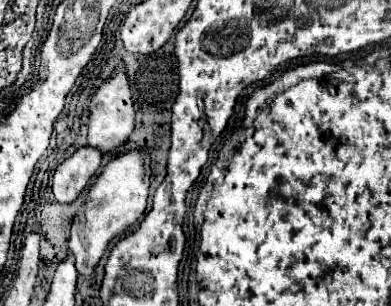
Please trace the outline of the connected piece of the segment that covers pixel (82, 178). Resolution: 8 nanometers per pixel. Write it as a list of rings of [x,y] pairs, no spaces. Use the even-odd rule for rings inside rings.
[[[94,146],[78,148],[68,160],[56,166],[54,172],[54,196],[60,204],[68,204],[78,198],[78,194],[90,184],[90,178],[96,176],[100,168],[102,152]]]

